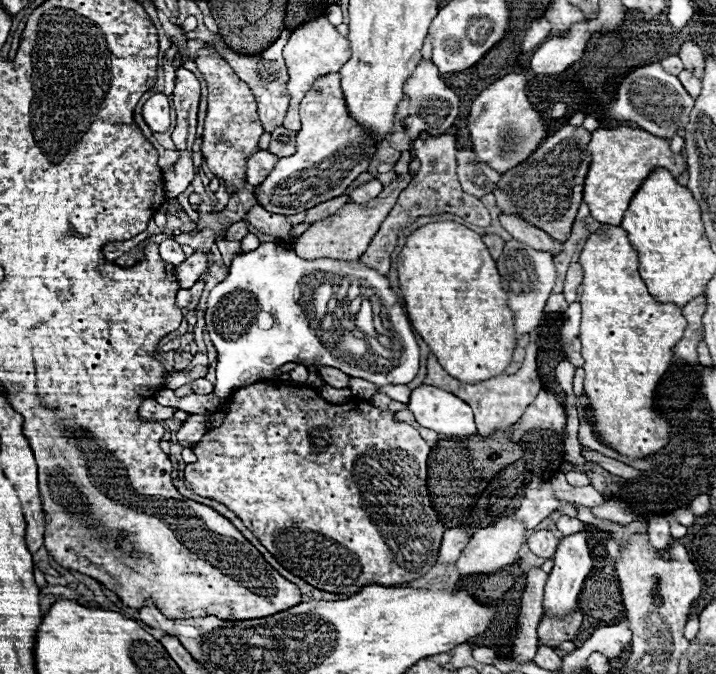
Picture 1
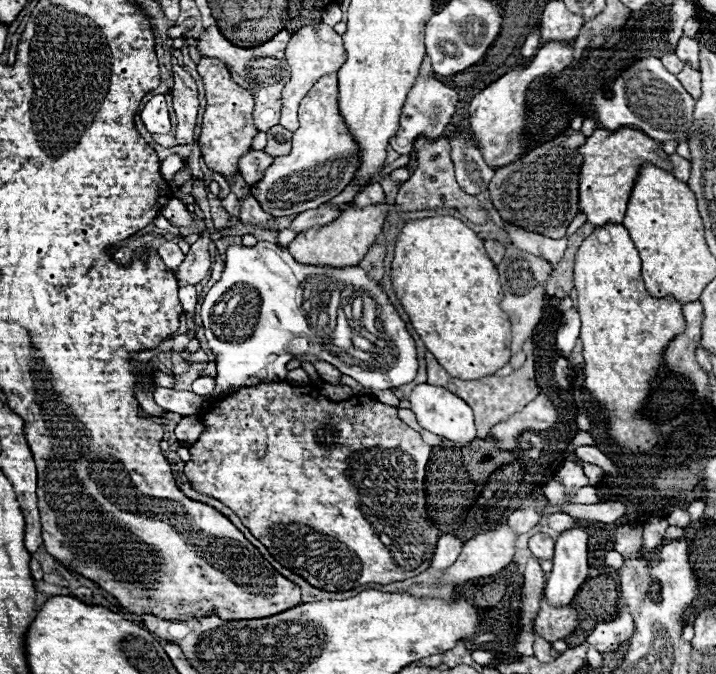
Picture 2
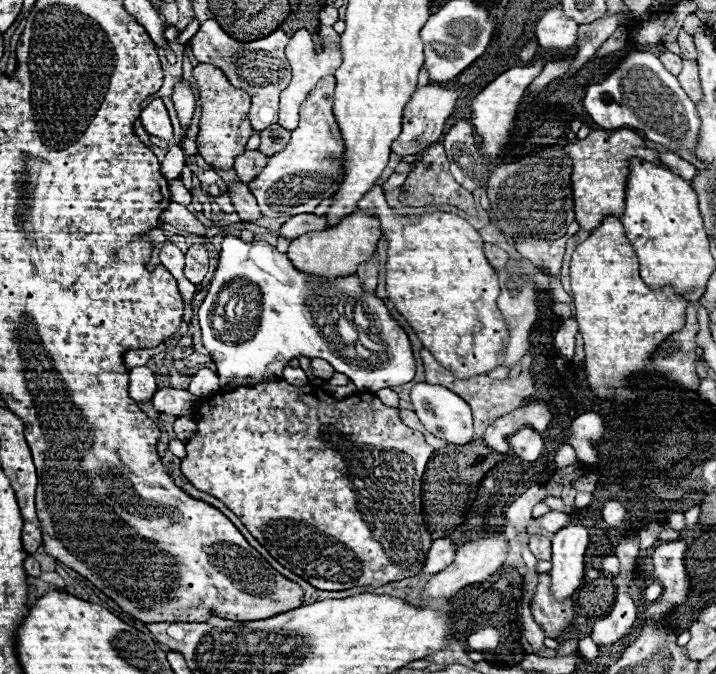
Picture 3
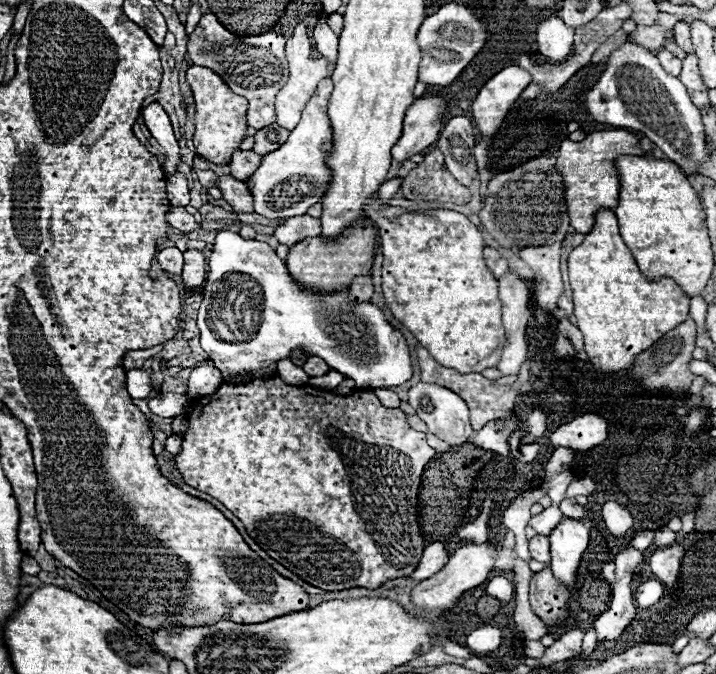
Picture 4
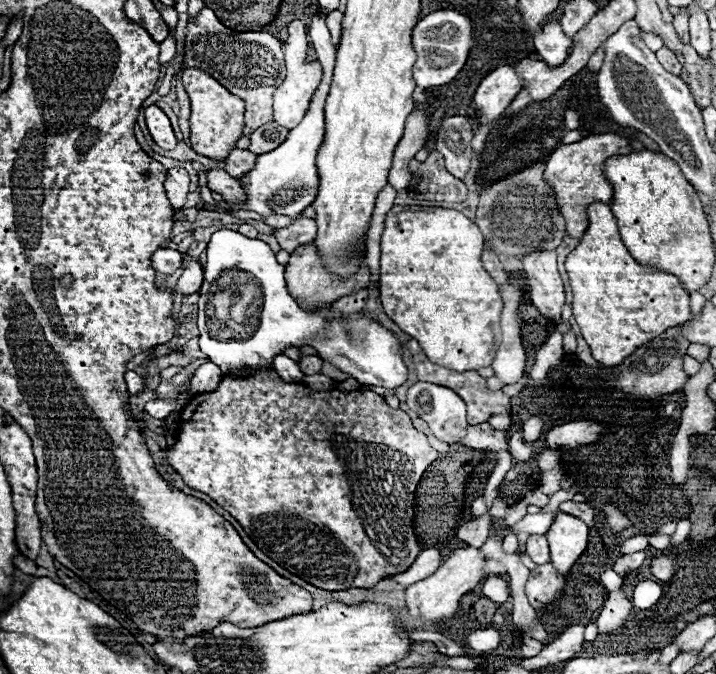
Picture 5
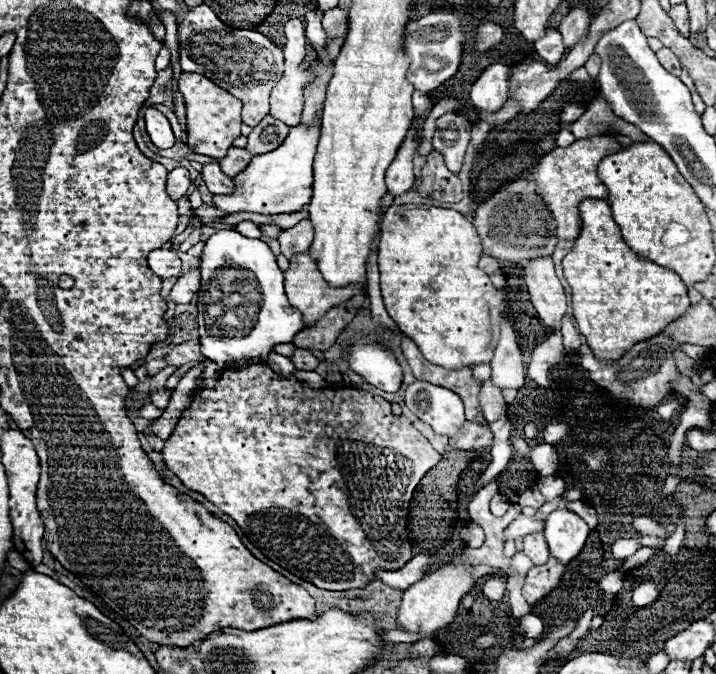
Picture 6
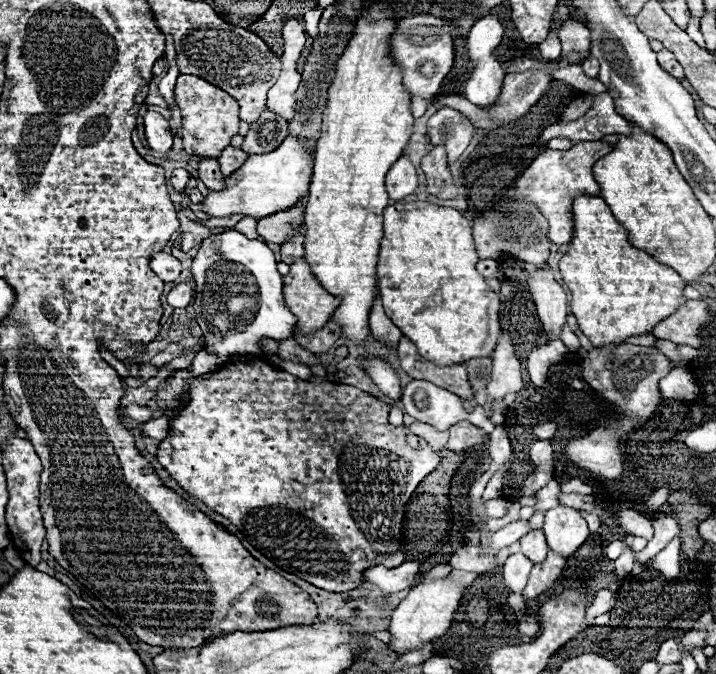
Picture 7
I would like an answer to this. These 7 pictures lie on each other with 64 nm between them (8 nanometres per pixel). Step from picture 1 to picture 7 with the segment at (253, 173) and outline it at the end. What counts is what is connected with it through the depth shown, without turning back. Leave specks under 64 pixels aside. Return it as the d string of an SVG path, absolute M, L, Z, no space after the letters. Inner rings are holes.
M234 146L224 148L222 156L218 158L222 174L224 174L224 176L228 176L230 172L234 172L234 168L242 166L242 160L246 160L246 156L248 156L248 154L246 154L242 148L234 148Z

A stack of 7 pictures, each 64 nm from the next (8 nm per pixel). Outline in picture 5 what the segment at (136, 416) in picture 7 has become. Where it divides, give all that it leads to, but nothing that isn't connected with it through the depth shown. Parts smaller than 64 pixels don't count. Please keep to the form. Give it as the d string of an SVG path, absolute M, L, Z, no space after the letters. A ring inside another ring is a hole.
M152 400L152 402L148 402L146 406L144 406L144 412L148 414L148 416L154 416L154 418L160 418L160 420L164 420L168 414L172 414L172 412L176 412L180 408L180 404L176 402L176 400Z

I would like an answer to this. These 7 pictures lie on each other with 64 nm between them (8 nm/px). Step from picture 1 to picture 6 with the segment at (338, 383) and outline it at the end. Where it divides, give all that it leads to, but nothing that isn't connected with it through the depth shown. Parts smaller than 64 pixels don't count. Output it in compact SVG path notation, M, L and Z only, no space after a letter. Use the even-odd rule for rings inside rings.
M296 348L294 350L294 356L290 360L294 362L294 366L298 370L308 370L308 372L316 370L316 366L320 364L320 360L316 356L312 356L308 350L302 350L302 348Z

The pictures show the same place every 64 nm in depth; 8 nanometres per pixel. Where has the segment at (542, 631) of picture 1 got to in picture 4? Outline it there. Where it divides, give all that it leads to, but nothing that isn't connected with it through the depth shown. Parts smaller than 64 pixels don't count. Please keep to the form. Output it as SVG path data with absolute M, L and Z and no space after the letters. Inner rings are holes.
M550 568L536 572L530 580L530 604L534 614L546 624L556 626L568 618L568 590L552 576Z

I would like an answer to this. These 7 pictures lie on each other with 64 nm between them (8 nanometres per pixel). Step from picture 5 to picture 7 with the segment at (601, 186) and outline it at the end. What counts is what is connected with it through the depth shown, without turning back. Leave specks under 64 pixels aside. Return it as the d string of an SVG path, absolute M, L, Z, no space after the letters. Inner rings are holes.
M602 140L596 142L578 142L570 150L544 150L534 158L534 162L522 172L522 176L516 180L518 198L526 198L528 202L536 204L544 218L550 224L548 238L554 244L568 244L574 236L574 224L572 224L572 202L576 196L600 196L600 186L592 176L592 168L596 160L606 156L614 146Z

